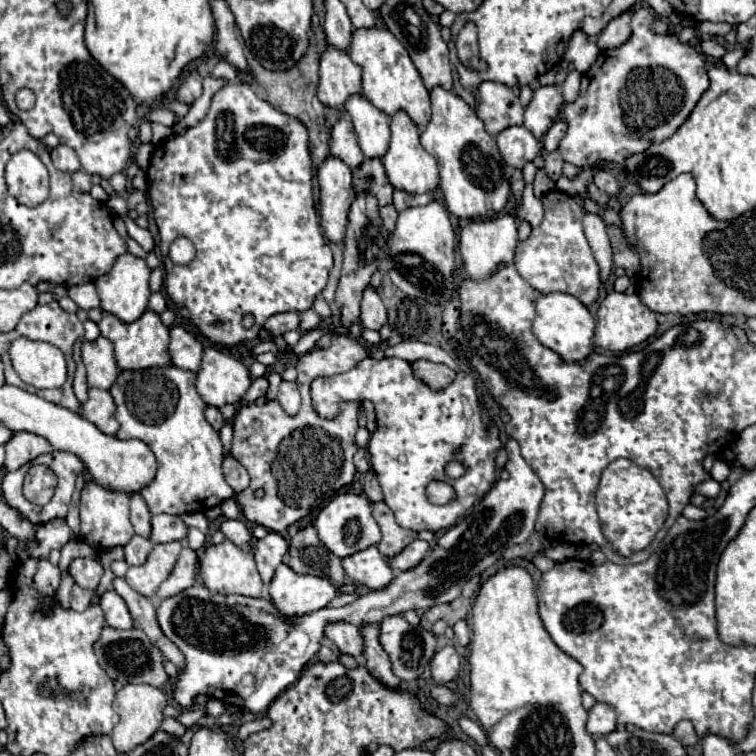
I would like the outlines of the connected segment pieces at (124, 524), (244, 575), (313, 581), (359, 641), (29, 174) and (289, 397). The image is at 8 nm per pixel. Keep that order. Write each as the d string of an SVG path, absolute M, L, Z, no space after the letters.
M89 481L81 493L81 529L79 539L91 545L93 549L113 549L117 545L125 547L129 539L135 535L133 525L129 521L129 497L123 493L113 493L95 481Z
M227 539L219 545L209 545L201 553L201 557L199 557L199 575L205 583L205 587L213 593L221 593L221 595L235 593L235 595L247 595L247 597L261 597L261 591L263 591L263 581L257 573L253 553L241 551L237 545L233 545Z
M281 563L275 571L275 577L269 585L269 593L279 613L285 617L313 613L323 609L333 597L341 593L357 593L359 587L355 583L345 583L335 587L325 577L299 575L285 563Z
M349 623L327 625L325 635L339 647L343 655L351 655L351 657L363 655L363 635L357 625L349 625Z
M21 150L11 157L5 181L9 193L27 207L37 207L49 195L49 173L42 161L29 150Z
M283 381L279 387L279 395L277 395L279 405L283 407L283 411L287 415L295 415L301 407L301 397L297 391L297 385L293 381Z

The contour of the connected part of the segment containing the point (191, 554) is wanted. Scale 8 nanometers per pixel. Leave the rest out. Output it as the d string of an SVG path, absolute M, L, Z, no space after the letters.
M183 547L173 573L161 585L161 589L159 589L157 595L165 599L165 597L173 597L173 595L185 591L187 587L193 585L195 575L197 575L197 551L189 549L189 547Z

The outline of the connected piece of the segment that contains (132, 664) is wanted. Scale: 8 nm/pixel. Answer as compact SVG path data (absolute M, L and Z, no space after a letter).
M105 627L101 633L101 639L95 645L95 653L97 653L99 665L107 671L107 675L113 681L119 681L121 685L149 683L153 687L163 687L169 681L165 667L163 667L165 665L163 653L149 641L149 637L141 629L119 631L113 627Z

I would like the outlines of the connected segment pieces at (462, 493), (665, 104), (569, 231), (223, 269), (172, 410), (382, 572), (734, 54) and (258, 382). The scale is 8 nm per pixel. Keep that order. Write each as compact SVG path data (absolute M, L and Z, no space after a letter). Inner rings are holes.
M367 357L357 369L351 369L345 375L313 381L311 395L317 413L323 417L335 417L337 399L369 399L375 403L377 431L371 435L369 453L385 493L385 503L395 513L401 527L413 531L429 529L433 533L449 529L495 483L495 451L503 445L499 439L499 427L493 421L487 425L483 423L475 381L467 373L459 373L445 389L433 391L423 381L415 379L409 361L397 357L375 361ZM449 461L461 461L467 467L467 473L459 479L447 477L445 465ZM433 479L455 489L455 497L449 503L435 507L427 501L425 487Z
M635 9L631 39L615 49L601 51L593 67L583 75L577 101L565 107L569 127L559 141L559 153L567 163L587 169L605 161L625 169L627 157L671 137L709 89L703 57L671 35L655 35L649 29L653 19L653 11Z
M551 191L541 201L545 205L545 217L541 225L535 227L531 235L517 245L515 253L517 271L539 293L563 291L577 297L583 305L595 303L595 299L599 297L601 281L597 261L583 233L581 219L585 211L581 203L575 197L561 191Z
M249 83L225 85L213 97L211 109L199 125L155 149L147 183L165 263L165 291L177 307L189 309L191 321L213 343L237 345L257 339L259 329L271 315L311 309L315 297L327 285L333 255L317 221L311 179L307 127L261 99ZM179 235L191 239L197 249L189 265L175 265L169 257L169 245ZM245 313L255 319L251 331L241 325ZM217 319L221 319L221 325L213 325Z
M177 367L121 371L111 387L111 395L117 405L115 419L121 423L117 437L145 441L155 453L159 465L157 477L141 491L153 515L207 511L209 507L235 497L235 491L227 485L221 471L223 445L219 433L207 423L207 405L195 391L195 373Z
M367 547L349 557L341 559L345 575L369 589L383 589L395 577L389 561L379 553L377 547Z
M737 47L737 49L733 49L733 51L729 51L725 57L723 57L723 63L725 63L725 67L729 67L729 69L733 69L743 57L745 57L745 53L747 53L747 49L745 47Z
M253 379L253 381L251 381L251 387L249 387L249 391L247 391L247 393L245 393L245 397L243 397L243 401L247 401L247 403L253 403L255 399L259 399L259 397L265 397L265 393L267 393L267 387L269 387L267 379Z

